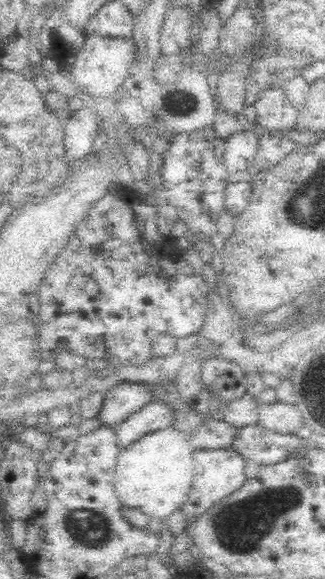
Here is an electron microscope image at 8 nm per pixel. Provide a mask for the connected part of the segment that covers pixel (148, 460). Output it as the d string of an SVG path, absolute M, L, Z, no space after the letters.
M172 426L161 428L119 452L113 473L112 486L121 504L138 509L152 522L164 523L175 518L188 498L194 476L193 453L185 433Z

